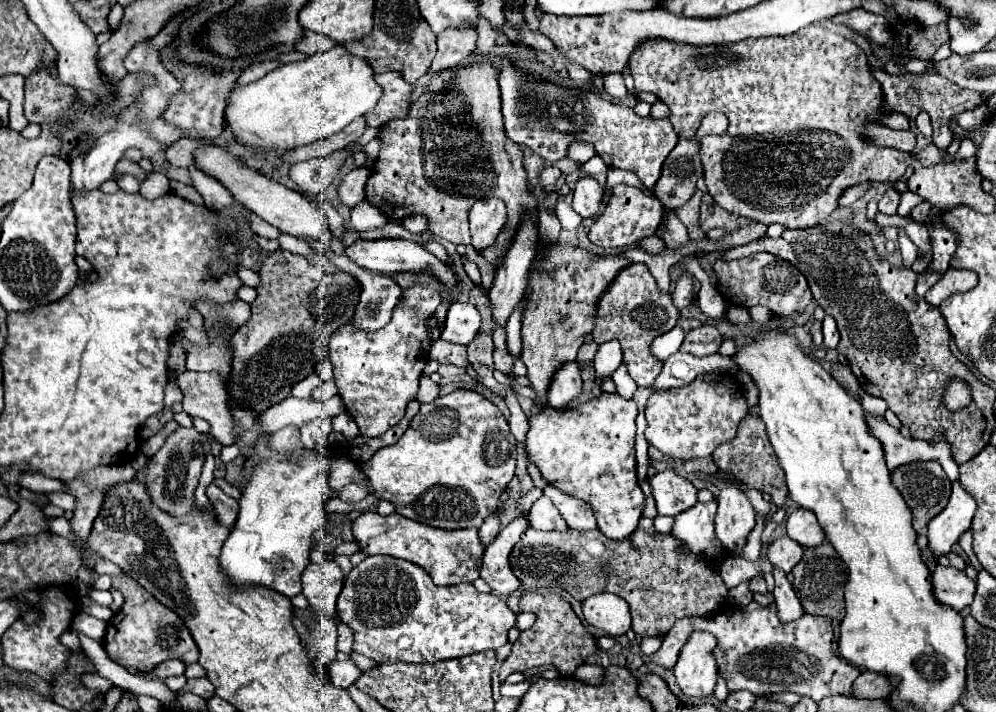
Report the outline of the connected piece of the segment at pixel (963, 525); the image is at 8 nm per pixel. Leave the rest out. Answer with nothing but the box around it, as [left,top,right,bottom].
[928,482,974,558]

